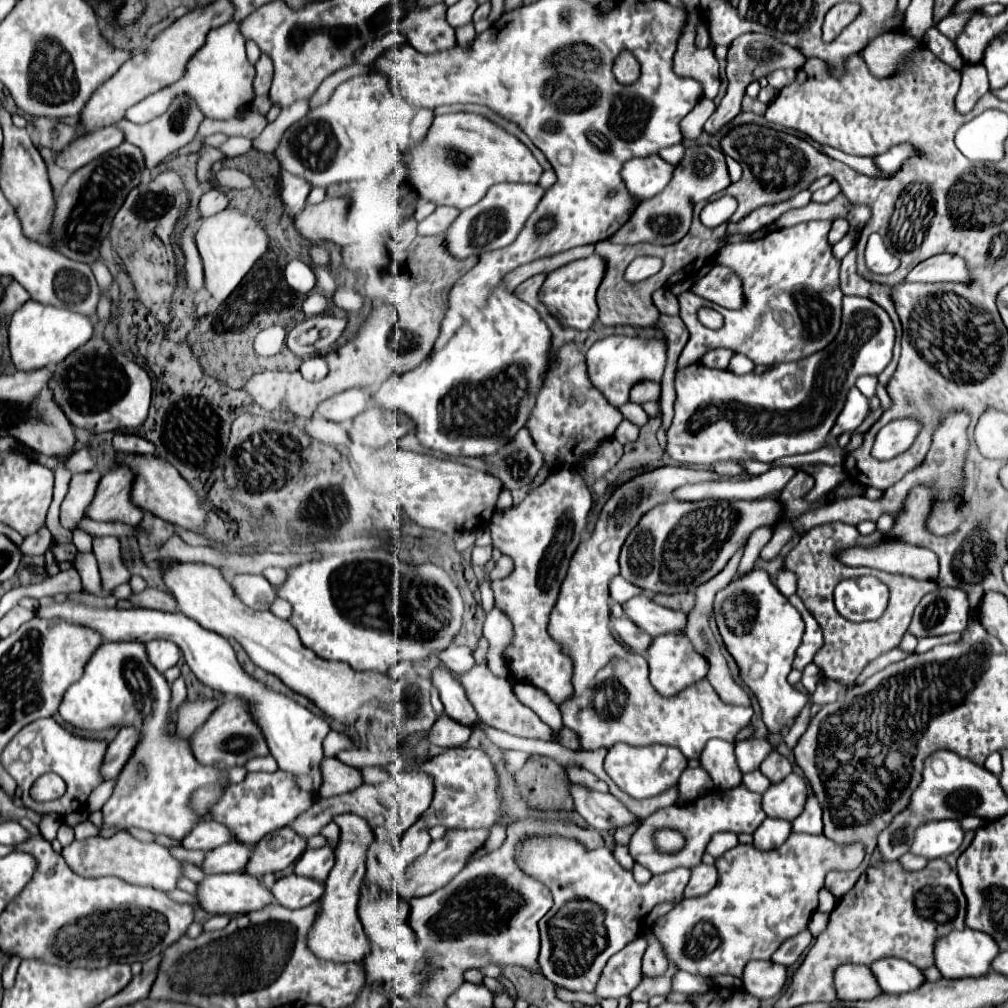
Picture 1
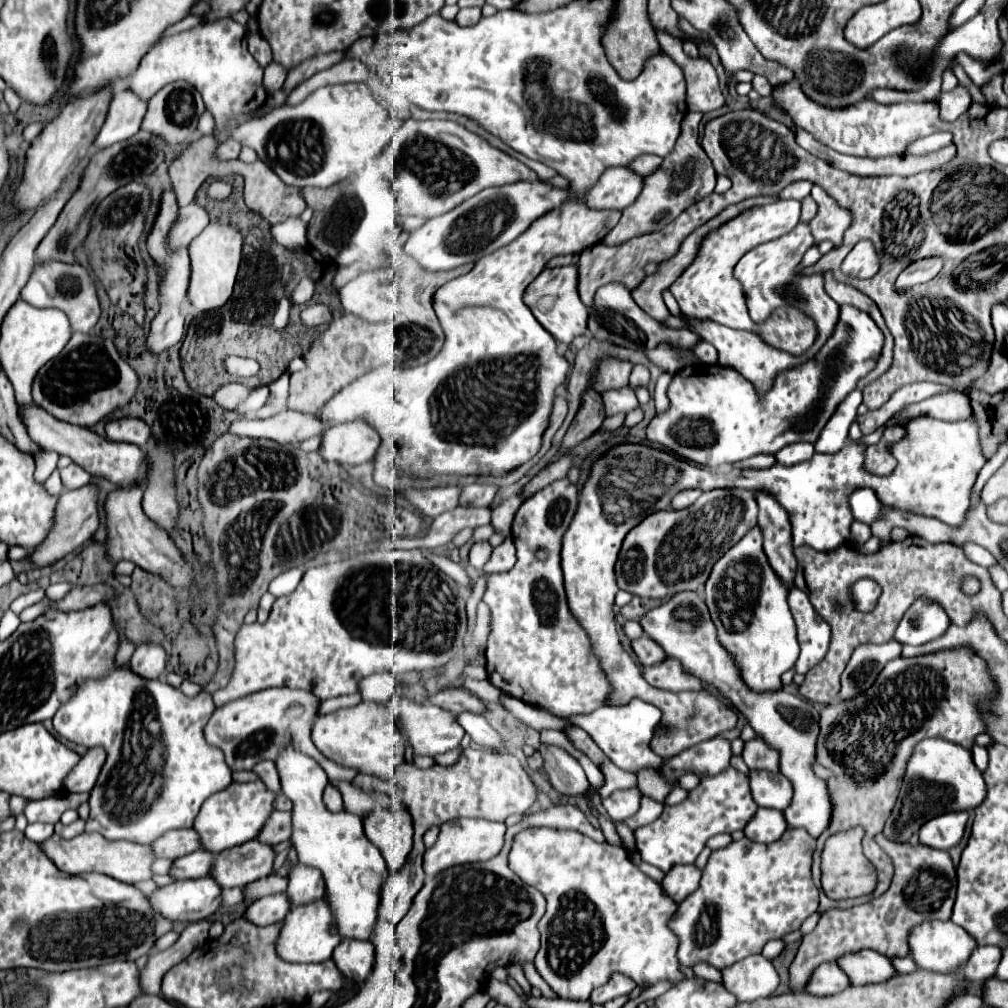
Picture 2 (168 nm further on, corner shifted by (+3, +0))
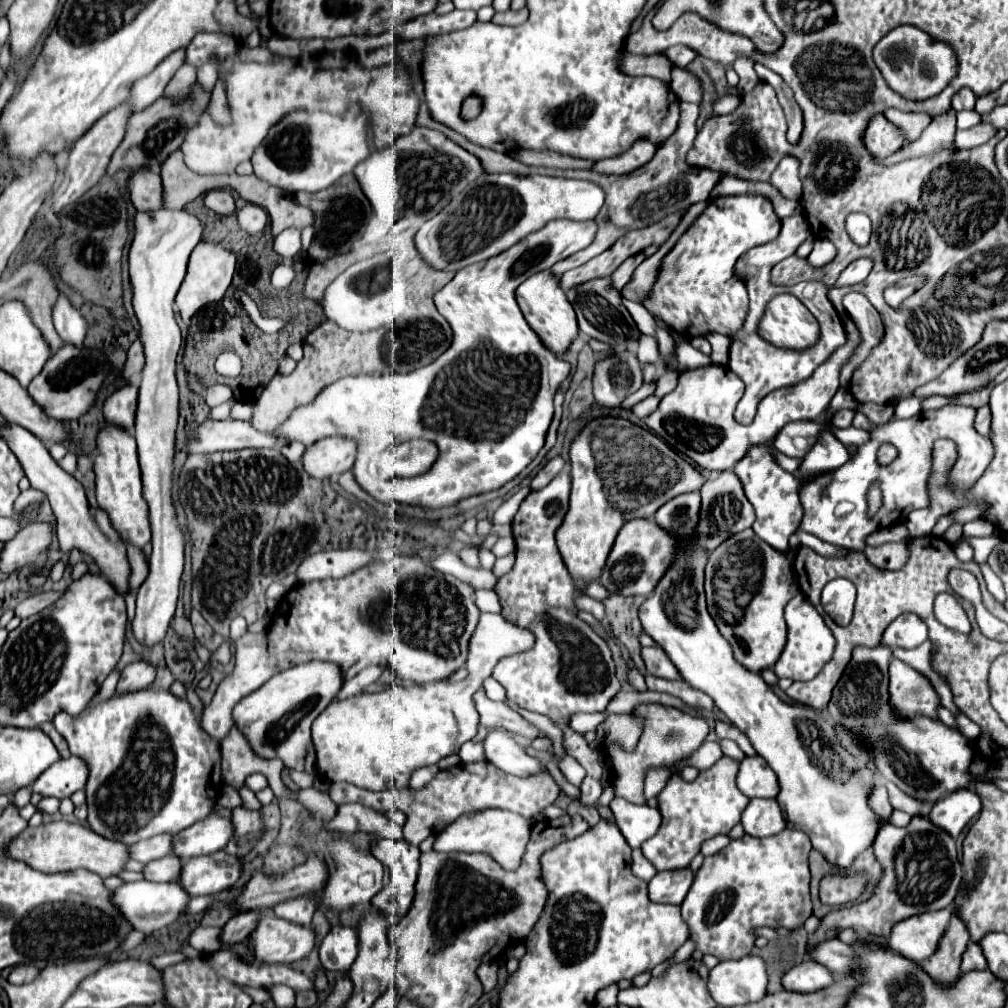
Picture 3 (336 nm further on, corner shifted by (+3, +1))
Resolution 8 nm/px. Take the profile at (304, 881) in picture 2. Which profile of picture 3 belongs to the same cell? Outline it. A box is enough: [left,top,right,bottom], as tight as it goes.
[275,896,315,926]

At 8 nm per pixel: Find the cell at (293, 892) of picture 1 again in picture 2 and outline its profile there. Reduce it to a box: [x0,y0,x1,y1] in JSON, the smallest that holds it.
[247,893,291,925]

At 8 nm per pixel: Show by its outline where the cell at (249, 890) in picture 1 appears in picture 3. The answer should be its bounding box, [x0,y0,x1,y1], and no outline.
[111,880,189,936]

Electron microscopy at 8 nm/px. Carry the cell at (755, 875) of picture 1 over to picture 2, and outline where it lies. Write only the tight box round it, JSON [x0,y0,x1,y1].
[669,829,819,969]

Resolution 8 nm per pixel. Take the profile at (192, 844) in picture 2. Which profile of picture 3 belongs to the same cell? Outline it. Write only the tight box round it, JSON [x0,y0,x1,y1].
[127,834,171,864]

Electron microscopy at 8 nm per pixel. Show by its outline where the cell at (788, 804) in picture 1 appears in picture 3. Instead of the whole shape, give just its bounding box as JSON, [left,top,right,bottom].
[737,756,777,798]

